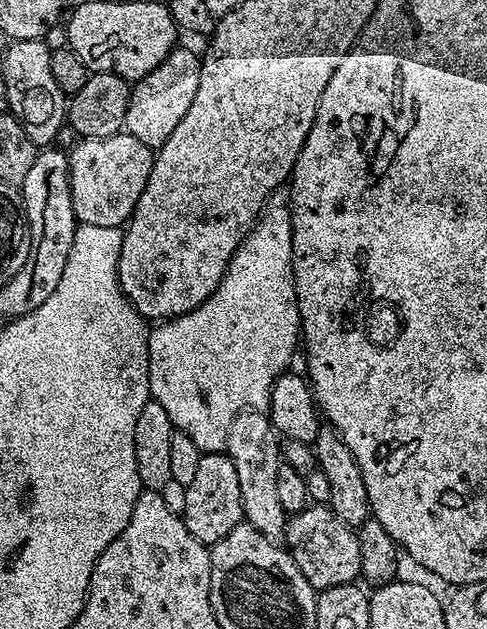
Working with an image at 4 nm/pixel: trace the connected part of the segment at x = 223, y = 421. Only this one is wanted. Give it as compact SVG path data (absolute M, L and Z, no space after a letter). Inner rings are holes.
M281 188L275 190L275 192L269 196L264 205L263 212L256 217L256 223L252 226L252 231L242 240L242 244L234 252L234 256L230 260L230 264L226 268L226 272L222 276L222 280L218 284L218 288L214 288L214 292L204 301L198 308L194 308L190 312L186 312L182 316L177 318L169 318L161 321L159 324L153 325L148 332L148 392L151 401L162 404L162 408L166 408L166 416L170 416L173 427L182 432L186 432L186 436L190 436L190 440L194 440L194 444L198 444L201 454L218 454L221 453L227 447L228 437L230 436L230 424L234 424L234 416L238 416L242 412L247 410L258 410L261 412L267 411L268 405L270 404L270 392L272 391L272 385L275 384L277 376L285 373L289 369L288 366L292 362L292 357L295 356L296 350L298 354L298 347L301 345L302 335L300 332L300 313L298 312L298 300L296 299L296 289L294 288L294 268L292 267L292 208L290 205L290 194L287 189Z

